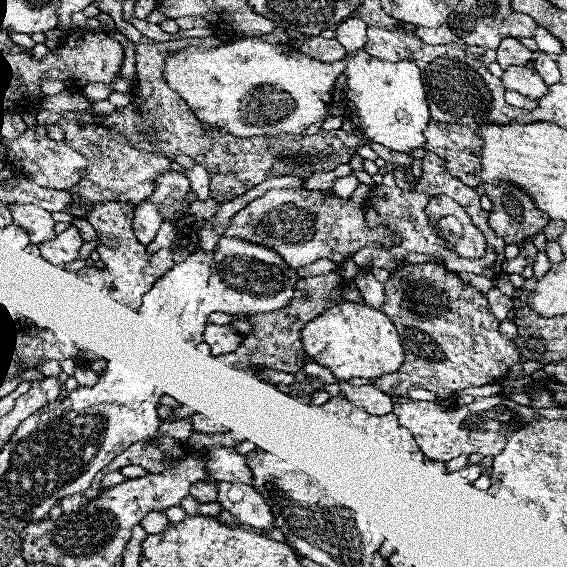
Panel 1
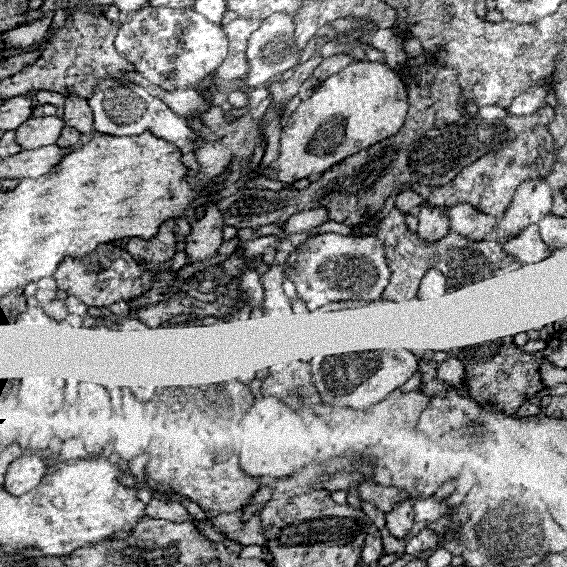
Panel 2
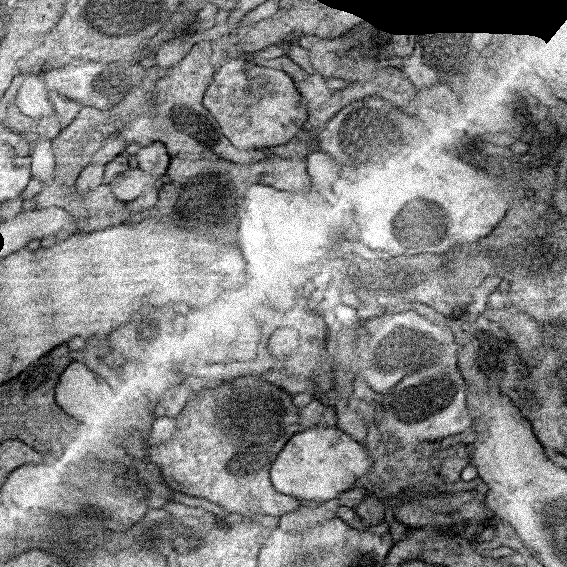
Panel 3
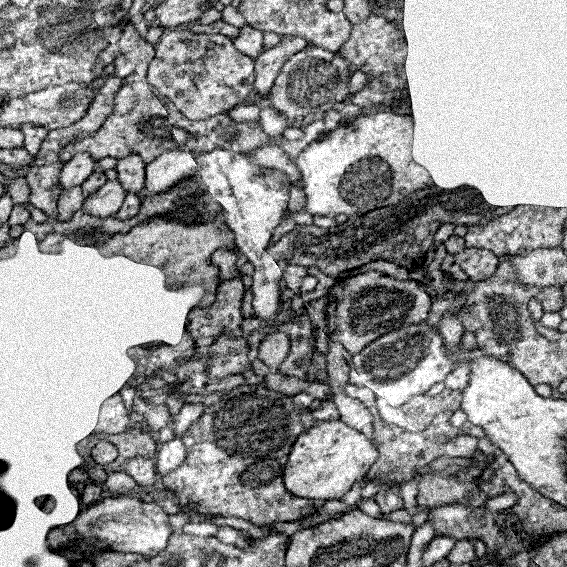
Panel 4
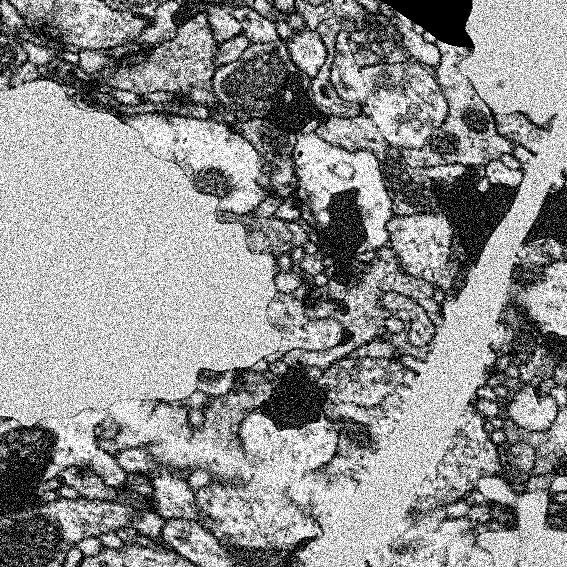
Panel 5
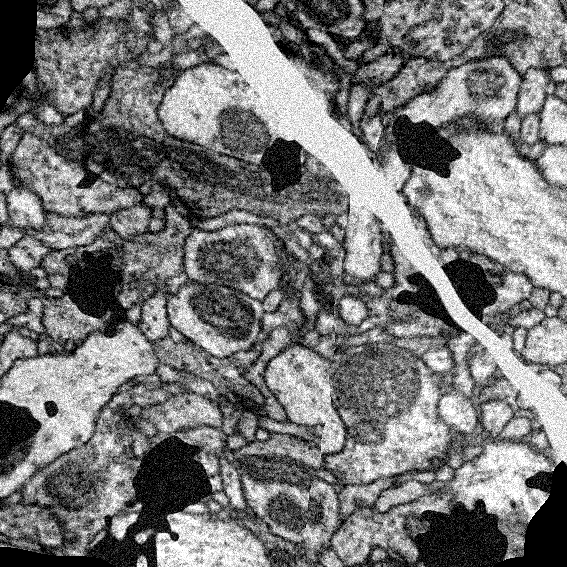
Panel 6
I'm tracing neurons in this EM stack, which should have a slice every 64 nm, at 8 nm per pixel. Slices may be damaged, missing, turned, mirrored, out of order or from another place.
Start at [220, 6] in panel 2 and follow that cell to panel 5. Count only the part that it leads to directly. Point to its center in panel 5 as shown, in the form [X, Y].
[306, 49]

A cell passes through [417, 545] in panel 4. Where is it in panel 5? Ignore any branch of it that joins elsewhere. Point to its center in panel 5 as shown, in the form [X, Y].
[172, 498]

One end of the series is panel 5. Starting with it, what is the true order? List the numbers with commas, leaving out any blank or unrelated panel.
5, 1, 3, 4, 6, 2

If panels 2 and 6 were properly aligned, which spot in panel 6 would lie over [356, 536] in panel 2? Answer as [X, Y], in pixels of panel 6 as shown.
[246, 472]

